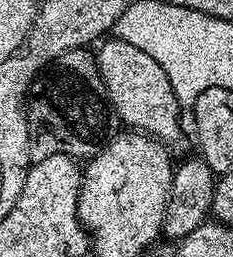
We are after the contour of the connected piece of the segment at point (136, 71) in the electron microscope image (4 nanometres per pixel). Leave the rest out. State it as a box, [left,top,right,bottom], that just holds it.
[95,36,183,144]

